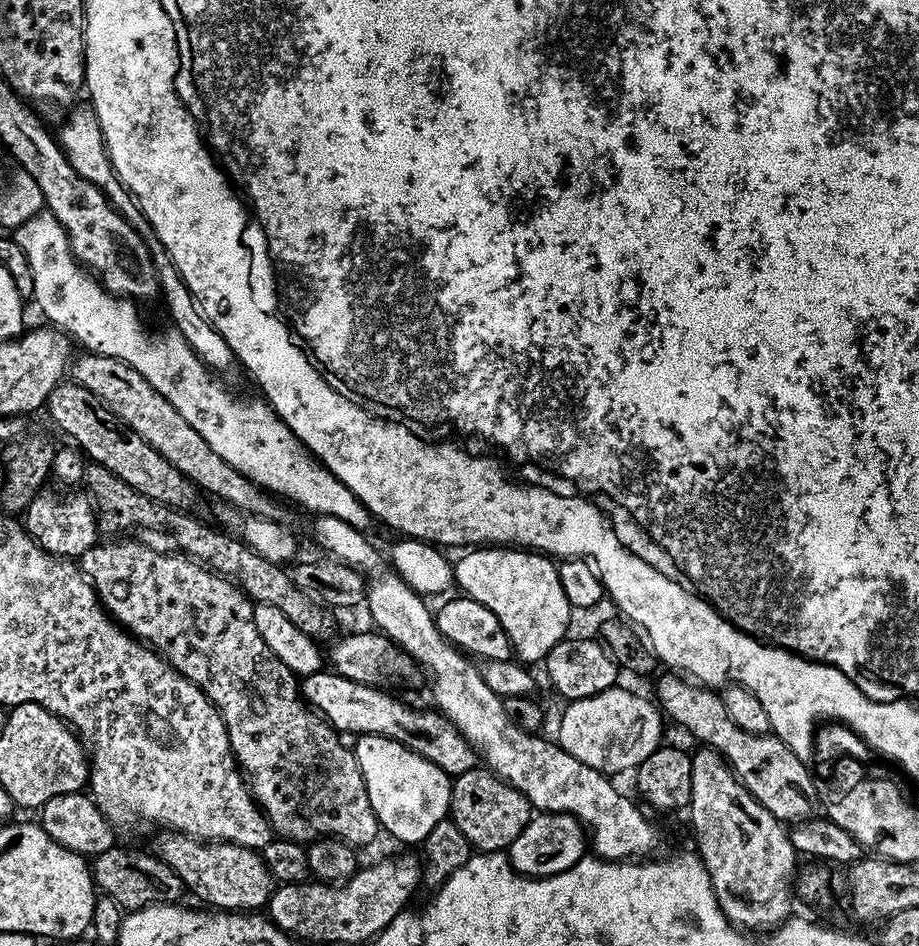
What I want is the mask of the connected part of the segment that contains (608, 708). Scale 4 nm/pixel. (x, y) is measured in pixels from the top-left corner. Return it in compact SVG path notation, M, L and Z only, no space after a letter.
M613 686L605 692L571 701L560 716L560 747L578 758L578 762L586 762L586 766L605 774L637 769L662 744L660 735L665 721L661 709L651 699L648 701L620 687Z

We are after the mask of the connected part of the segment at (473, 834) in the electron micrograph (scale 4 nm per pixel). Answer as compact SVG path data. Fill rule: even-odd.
M477 766L452 780L452 807L450 818L466 834L473 849L480 852L504 852L522 834L532 819L534 809L517 788L510 786L501 776Z

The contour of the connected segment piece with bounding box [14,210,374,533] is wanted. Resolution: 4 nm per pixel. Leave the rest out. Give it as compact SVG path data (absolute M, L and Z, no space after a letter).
M43 210L34 214L26 223L14 229L14 238L18 246L26 250L26 258L30 258L30 271L34 274L34 294L31 299L40 307L41 314L48 319L45 321L51 327L67 334L78 344L85 344L83 347L87 351L118 358L138 370L138 374L142 374L142 378L146 378L146 382L150 382L150 386L154 386L154 390L158 390L158 394L162 394L162 398L166 398L166 402L170 402L170 406L174 406L174 410L178 410L178 414L182 414L182 418L186 418L186 422L190 422L190 426L194 426L194 430L198 430L206 442L210 442L210 450L214 450L222 462L230 462L234 470L247 476L256 485L281 497L290 496L302 507L309 508L312 514L342 518L342 522L354 526L354 530L363 533L369 531L368 527L374 524L374 517L366 505L304 447L302 441L285 426L283 419L273 412L271 404L260 398L247 400L244 396L235 396L220 381L223 379L205 366L180 332L167 330L161 336L156 332L147 332L144 320L136 309L139 307L131 299L106 291L99 279L77 260L66 230L52 212Z

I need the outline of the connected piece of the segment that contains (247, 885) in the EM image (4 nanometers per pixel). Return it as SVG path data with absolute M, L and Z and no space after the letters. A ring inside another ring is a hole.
M175 830L161 832L164 833L156 840L155 855L178 874L189 893L193 892L213 909L226 912L263 909L278 887L263 855L255 848L227 842L205 842Z

